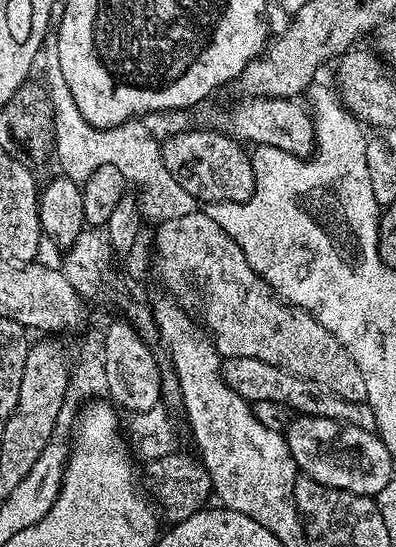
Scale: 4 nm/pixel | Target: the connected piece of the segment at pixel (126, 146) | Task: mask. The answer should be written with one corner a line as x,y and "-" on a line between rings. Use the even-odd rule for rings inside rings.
62,69
56,70
56,100
52,103
52,116
56,126
56,141
54,144
54,159
60,162
59,170
70,181
83,185
86,177
94,173
94,169
102,165
115,165
122,173
122,177
128,179
129,184
140,187
151,185
156,172
160,173
162,163
162,153
160,152
161,140
152,136
152,131
147,127
144,121
129,121
120,123
116,127
95,127
78,113
78,105
74,105
74,97
70,94
70,87
66,85
66,77
62,77

